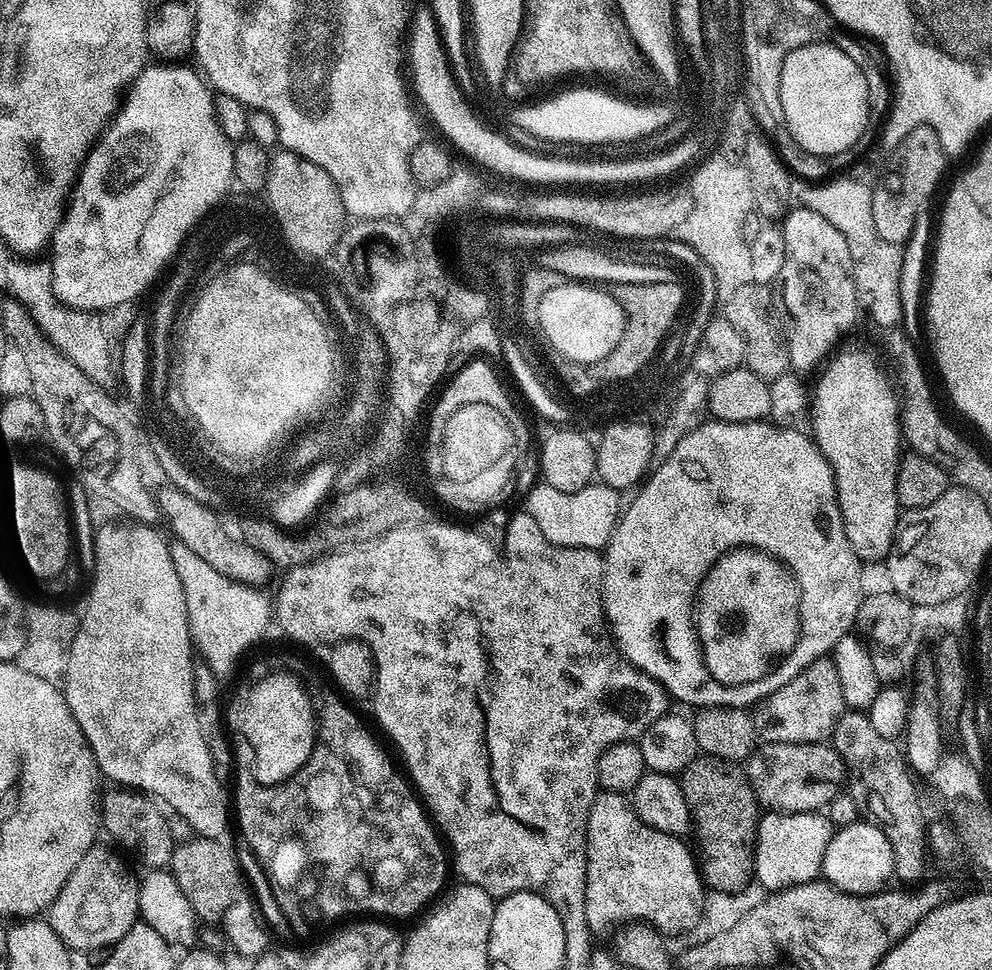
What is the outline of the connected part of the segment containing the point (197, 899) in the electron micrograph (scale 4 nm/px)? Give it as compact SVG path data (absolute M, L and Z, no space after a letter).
M191 839L173 847L170 871L178 886L182 886L182 894L186 894L186 902L190 902L197 921L215 925L241 895L240 864L224 840Z

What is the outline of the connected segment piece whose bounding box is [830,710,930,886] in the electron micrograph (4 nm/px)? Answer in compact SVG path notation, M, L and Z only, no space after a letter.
M845 711L839 722L832 727L830 743L840 756L846 773L846 792L854 798L861 817L867 823L878 826L894 850L895 879L905 880L912 886L925 879L930 849L928 831L924 822L924 808L916 793L913 773L910 771L896 740L887 740L874 730L870 718L863 712Z

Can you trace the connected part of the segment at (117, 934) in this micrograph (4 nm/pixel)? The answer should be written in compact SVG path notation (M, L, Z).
M98 842L82 856L58 898L47 909L46 919L67 947L86 954L90 949L116 944L139 919L139 879L110 848Z

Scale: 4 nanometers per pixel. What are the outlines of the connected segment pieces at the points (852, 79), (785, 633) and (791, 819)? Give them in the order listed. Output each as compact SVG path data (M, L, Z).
M822 43L807 44L788 55L782 66L780 97L786 129L796 140L797 146L810 154L830 156L854 146L862 132L866 130L868 125L866 82L868 79L862 74L862 70L852 56L836 47L835 43Z
M740 547L718 558L698 586L692 603L704 665L716 684L757 684L798 642L800 583L792 571L768 552Z
M765 811L756 828L756 867L754 880L768 888L769 893L781 888L793 888L817 879L821 875L826 846L830 846L834 829L827 815L815 812Z

